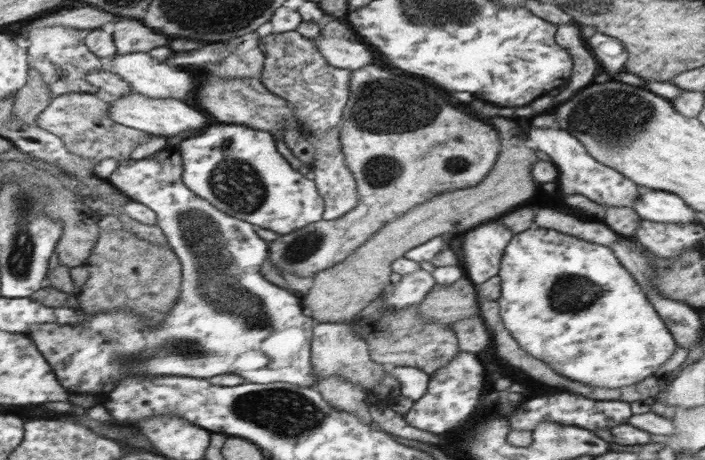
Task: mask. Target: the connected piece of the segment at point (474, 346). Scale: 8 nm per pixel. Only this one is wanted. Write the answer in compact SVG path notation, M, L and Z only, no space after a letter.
M478 315L447 323L447 326L457 338L460 354L462 352L479 353L489 344L489 336L487 336L487 332L485 332L485 328L481 324L481 318Z

